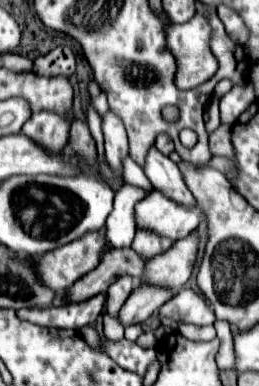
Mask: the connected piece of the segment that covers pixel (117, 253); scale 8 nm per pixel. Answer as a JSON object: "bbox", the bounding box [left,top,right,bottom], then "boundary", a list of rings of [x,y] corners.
{"bbox":[68,248,146,302],"boundary":[[[108,248],[102,254],[102,262],[98,268],[82,276],[74,286],[68,290],[68,302],[82,302],[88,300],[100,292],[106,292],[108,286],[116,280],[116,276],[132,276],[136,280],[142,280],[142,270],[146,266],[146,260],[132,252],[132,248]]]}

